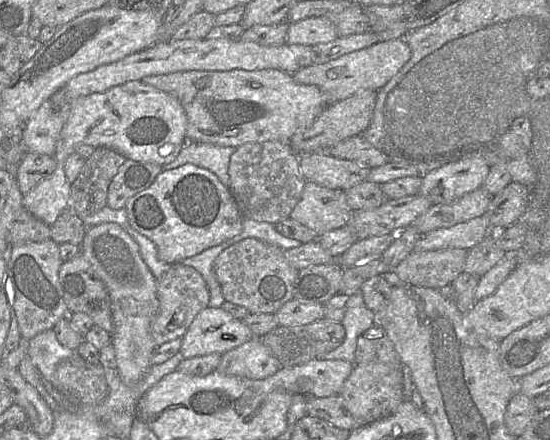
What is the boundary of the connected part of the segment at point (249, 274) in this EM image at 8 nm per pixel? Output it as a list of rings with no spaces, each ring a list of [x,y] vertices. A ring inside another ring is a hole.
[[[243,238],[224,249],[213,270],[226,302],[243,306],[250,313],[276,312],[293,299],[293,284],[299,271],[292,267],[283,249],[255,238]]]

